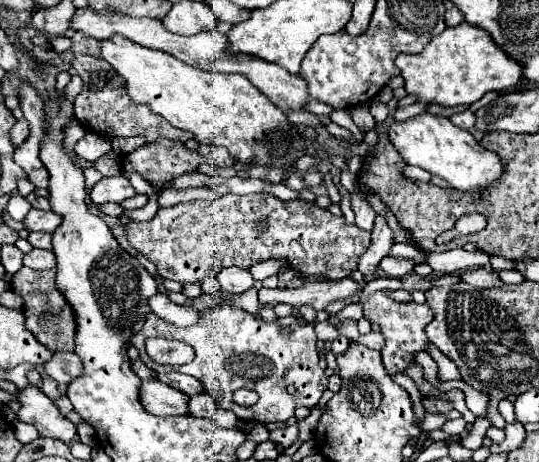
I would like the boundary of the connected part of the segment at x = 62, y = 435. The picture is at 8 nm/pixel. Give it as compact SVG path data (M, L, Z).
M38 387L22 389L18 401L22 401L18 419L34 425L42 437L52 437L64 443L70 443L74 439L76 427L58 411L52 399L48 399Z

